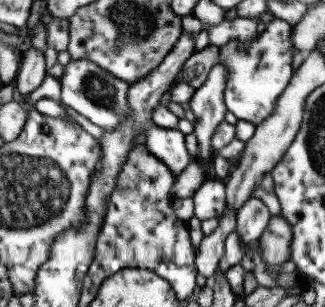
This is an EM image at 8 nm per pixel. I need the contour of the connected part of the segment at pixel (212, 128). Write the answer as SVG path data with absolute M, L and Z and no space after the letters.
M216 64L212 68L207 81L196 89L195 95L189 103L196 116L195 136L199 154L195 160L208 164L207 180L211 180L214 173L213 163L216 149L211 145L216 130L223 124L228 107L225 101L225 92L228 84L228 68L224 64Z

